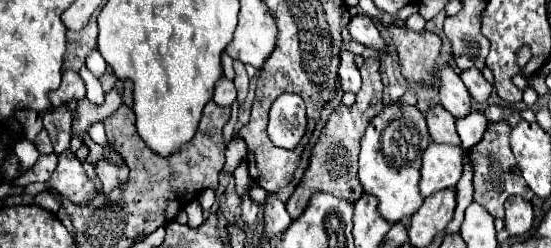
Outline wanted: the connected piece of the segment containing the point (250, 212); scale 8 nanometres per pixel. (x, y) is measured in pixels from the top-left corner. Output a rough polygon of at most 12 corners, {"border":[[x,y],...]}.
{"border":[[243,196],[241,218],[247,226],[259,222],[259,206],[251,200],[251,196]]}

